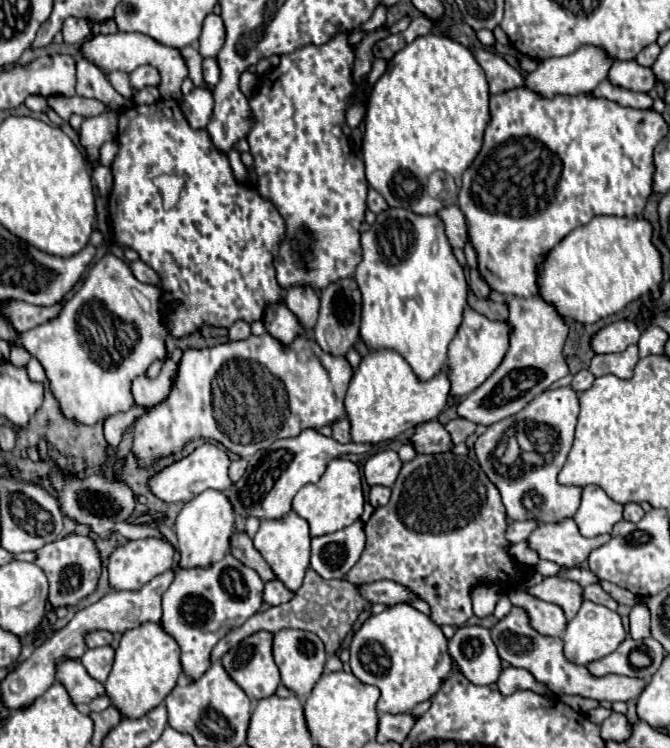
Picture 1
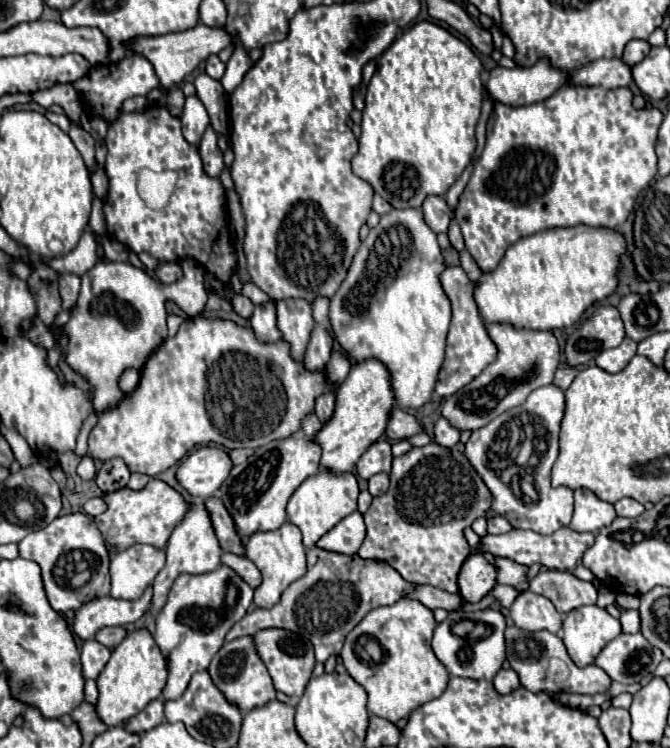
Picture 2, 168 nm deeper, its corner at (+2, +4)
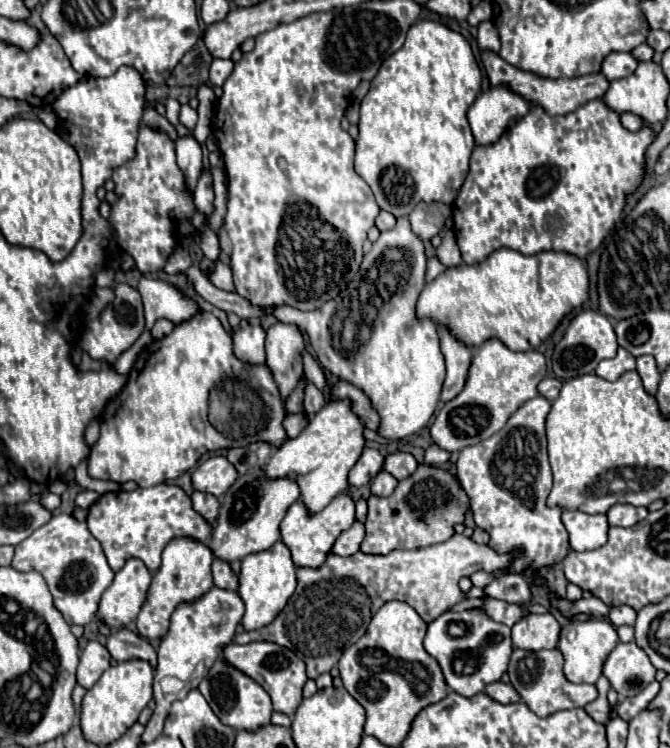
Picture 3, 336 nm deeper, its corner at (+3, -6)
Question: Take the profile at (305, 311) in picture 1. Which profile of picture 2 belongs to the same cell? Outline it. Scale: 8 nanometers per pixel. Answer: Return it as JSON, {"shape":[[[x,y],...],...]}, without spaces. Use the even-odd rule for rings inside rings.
{"shape":[[[279,300],[277,302],[277,328],[291,348],[291,358],[301,360],[313,330],[311,304],[305,300]]]}

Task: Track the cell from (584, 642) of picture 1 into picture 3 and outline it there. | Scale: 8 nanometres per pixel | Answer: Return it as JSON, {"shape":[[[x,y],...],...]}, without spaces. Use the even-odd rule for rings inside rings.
{"shape":[[[590,618],[590,620],[572,620],[566,624],[560,632],[558,650],[564,654],[564,674],[570,682],[590,682],[596,684],[596,680],[602,676],[602,664],[608,658],[608,654],[618,644],[616,628],[604,620],[604,618]]]}

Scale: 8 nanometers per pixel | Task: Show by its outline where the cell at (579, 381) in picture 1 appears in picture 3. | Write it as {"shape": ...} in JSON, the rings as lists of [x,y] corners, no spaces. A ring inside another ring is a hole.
{"shape":[[[546,378],[546,380],[542,380],[540,384],[538,384],[538,392],[544,396],[544,398],[548,398],[550,402],[554,400],[554,398],[558,398],[558,390],[562,388],[562,380],[558,380],[558,378]]]}

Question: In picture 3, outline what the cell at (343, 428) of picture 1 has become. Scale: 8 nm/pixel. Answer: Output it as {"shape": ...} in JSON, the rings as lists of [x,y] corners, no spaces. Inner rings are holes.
{"shape":[[[308,382],[306,386],[306,396],[304,396],[304,412],[306,416],[314,416],[320,408],[324,408],[326,398],[322,394],[322,390],[318,390],[312,382]]]}

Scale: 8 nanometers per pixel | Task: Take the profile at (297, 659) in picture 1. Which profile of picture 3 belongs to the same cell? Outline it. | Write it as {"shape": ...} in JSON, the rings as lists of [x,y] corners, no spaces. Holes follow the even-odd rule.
{"shape":[[[250,642],[250,644],[230,644],[222,652],[224,660],[250,678],[254,678],[272,698],[274,710],[284,714],[294,714],[298,704],[302,702],[302,688],[308,680],[306,664],[288,648],[278,646],[274,642]]]}

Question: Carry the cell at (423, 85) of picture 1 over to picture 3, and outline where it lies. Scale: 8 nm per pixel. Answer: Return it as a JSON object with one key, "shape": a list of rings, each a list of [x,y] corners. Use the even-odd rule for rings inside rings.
{"shape":[[[420,20],[406,36],[404,46],[382,62],[370,92],[360,104],[360,136],[356,140],[354,168],[372,188],[382,210],[396,218],[408,216],[418,202],[442,202],[452,206],[462,182],[470,154],[476,146],[466,112],[480,92],[482,74],[466,38],[440,22]]]}

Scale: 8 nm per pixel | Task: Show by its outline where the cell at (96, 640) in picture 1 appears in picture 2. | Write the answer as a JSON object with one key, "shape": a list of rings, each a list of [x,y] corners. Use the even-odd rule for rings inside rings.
{"shape":[[[113,626],[113,628],[101,628],[95,634],[95,640],[101,642],[103,646],[107,646],[109,650],[113,650],[125,636],[127,636],[127,630],[123,626]]]}

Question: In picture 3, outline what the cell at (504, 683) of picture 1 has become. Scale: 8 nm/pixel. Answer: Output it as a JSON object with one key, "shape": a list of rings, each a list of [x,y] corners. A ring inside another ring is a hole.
{"shape":[[[492,682],[490,686],[486,686],[484,692],[500,704],[512,704],[512,702],[520,700],[520,694],[514,690],[514,686],[504,684],[504,682]]]}

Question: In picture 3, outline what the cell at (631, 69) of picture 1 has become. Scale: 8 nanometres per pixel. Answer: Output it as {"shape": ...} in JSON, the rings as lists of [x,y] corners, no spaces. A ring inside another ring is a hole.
{"shape":[[[482,50],[482,64],[486,68],[486,74],[490,78],[490,82],[494,86],[498,84],[508,84],[514,92],[522,94],[526,100],[540,104],[550,116],[558,116],[558,114],[568,114],[570,110],[576,110],[578,106],[594,100],[594,98],[602,98],[610,86],[610,80],[598,72],[598,74],[586,74],[586,76],[578,76],[578,78],[558,78],[558,80],[550,80],[550,78],[538,78],[530,72],[522,72],[510,64],[506,64],[496,52],[490,50]]]}

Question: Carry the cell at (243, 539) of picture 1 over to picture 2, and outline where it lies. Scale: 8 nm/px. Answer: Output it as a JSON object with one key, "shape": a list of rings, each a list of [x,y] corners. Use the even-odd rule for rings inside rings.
{"shape":[[[205,498],[205,508],[211,516],[211,524],[213,524],[213,530],[217,534],[217,540],[221,544],[221,548],[225,552],[235,552],[239,556],[245,554],[245,548],[241,546],[241,540],[239,540],[239,534],[235,532],[235,524],[229,516],[229,512],[225,510],[223,502],[219,498]]]}

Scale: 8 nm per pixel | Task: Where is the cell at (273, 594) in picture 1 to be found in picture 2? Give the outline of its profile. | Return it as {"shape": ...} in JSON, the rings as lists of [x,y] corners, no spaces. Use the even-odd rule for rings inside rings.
{"shape":[[[225,552],[221,556],[221,564],[227,564],[235,574],[239,574],[251,588],[257,588],[259,586],[259,570],[255,568],[255,564],[251,560],[247,560],[245,556],[237,556],[237,554],[231,554],[231,552]]]}

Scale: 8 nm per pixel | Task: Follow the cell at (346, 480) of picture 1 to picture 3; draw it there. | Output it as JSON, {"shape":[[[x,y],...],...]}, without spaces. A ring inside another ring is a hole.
{"shape":[[[338,494],[324,510],[320,510],[316,514],[310,514],[306,510],[306,506],[302,504],[302,500],[294,502],[288,508],[288,512],[280,524],[280,534],[282,534],[282,542],[290,548],[292,560],[296,566],[316,568],[326,560],[326,556],[328,556],[334,540],[340,536],[340,532],[344,532],[352,524],[354,524],[354,500],[348,494]]]}

